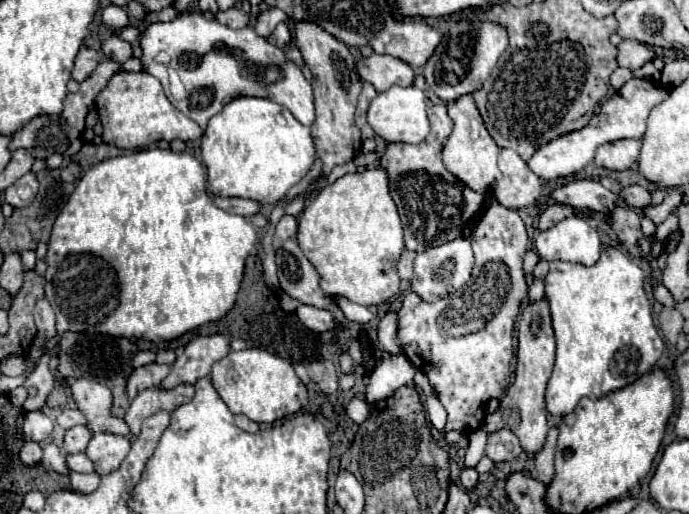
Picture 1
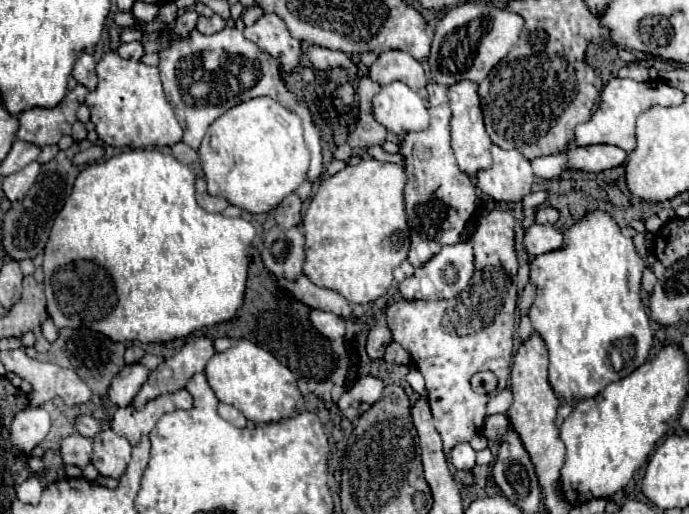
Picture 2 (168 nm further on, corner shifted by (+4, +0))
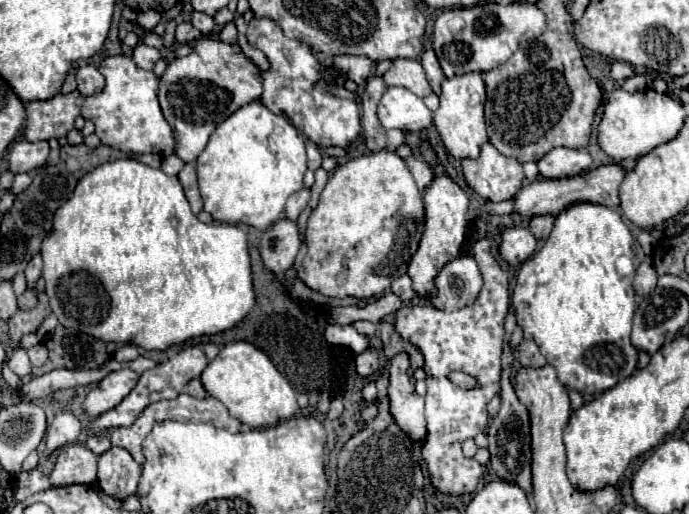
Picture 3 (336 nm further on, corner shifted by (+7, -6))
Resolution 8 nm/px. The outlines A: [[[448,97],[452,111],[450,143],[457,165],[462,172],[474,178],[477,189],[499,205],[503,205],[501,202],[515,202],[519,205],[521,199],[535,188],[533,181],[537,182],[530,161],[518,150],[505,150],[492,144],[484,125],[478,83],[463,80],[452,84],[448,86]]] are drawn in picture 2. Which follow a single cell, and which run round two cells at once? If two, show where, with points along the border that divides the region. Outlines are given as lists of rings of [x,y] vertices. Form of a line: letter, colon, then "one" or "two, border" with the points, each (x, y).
A: two, border (494, 145), (489, 151), (491, 164), (486, 168), (481, 168), (474, 178)

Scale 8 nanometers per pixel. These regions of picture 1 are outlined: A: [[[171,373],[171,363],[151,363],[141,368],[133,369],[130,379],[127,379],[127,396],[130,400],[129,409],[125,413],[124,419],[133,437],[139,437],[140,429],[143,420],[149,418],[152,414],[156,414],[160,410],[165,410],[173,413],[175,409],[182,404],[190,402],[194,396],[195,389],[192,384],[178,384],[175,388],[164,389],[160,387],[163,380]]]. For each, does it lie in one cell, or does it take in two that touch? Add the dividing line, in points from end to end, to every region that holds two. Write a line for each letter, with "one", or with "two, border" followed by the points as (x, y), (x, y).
A: two, border (159, 387), (147, 387), (130, 401)

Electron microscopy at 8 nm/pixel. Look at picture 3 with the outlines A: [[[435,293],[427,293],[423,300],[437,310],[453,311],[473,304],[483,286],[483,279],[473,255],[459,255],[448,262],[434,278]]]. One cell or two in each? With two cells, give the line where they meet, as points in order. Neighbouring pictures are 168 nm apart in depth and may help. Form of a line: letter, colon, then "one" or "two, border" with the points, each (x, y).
A: one

